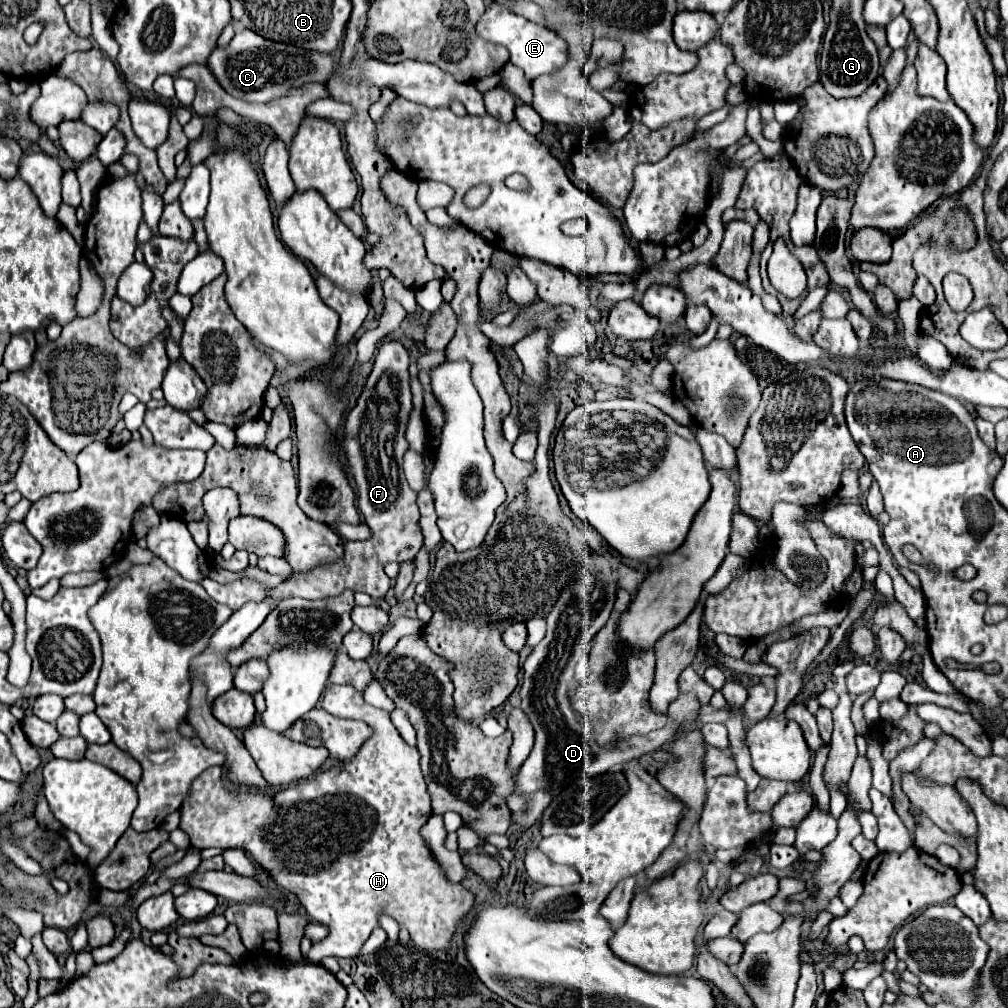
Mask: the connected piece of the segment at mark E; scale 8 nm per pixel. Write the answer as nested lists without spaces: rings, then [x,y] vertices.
[[[488,4],[484,16],[480,18],[478,26],[476,26],[478,34],[486,40],[492,40],[494,44],[502,44],[508,48],[510,52],[510,62],[518,68],[524,70],[524,76],[532,82],[536,76],[542,74],[550,74],[552,70],[558,70],[564,66],[566,58],[568,58],[568,44],[552,30],[542,28],[530,20],[526,20],[524,16],[518,16],[514,12],[510,12],[508,8],[500,6],[500,4]]]

